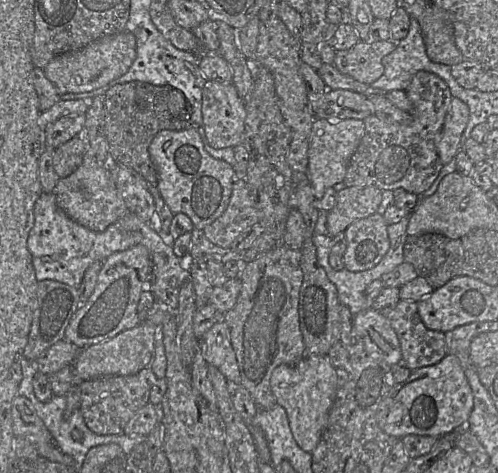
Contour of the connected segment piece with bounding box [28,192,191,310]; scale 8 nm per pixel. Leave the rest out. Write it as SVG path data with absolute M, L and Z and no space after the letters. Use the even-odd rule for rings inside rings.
M42 193L34 208L35 224L28 237L28 248L32 255L33 266L38 281L55 280L72 287L79 287L89 266L96 261L105 261L113 253L130 249L136 245L145 246L151 255L151 284L147 285L156 298L156 303L166 304L171 310L179 306L178 296L181 286L191 280L189 268L182 266L181 258L173 250L174 239L170 235L159 234L154 227L128 212L106 230L98 232L88 229L69 217L57 204L54 193Z

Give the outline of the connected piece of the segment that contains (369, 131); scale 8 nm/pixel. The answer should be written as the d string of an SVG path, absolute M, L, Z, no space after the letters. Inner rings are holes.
M419 71L405 92L413 106L411 123L389 122L376 115L364 119L364 135L351 157L344 179L347 187L372 186L382 191L403 189L421 195L438 177L444 165L440 161L437 145L453 98L451 91L446 82L436 74Z

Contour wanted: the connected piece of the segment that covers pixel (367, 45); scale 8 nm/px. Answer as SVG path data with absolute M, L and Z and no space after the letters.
M360 40L352 48L338 51L333 65L359 82L372 84L383 75L384 59L395 48L392 40Z

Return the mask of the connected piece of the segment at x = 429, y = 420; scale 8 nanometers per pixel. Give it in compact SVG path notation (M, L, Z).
M447 354L437 364L412 371L407 380L394 383L378 407L377 422L382 431L399 440L406 435L442 437L466 427L473 403L464 369L457 357Z

